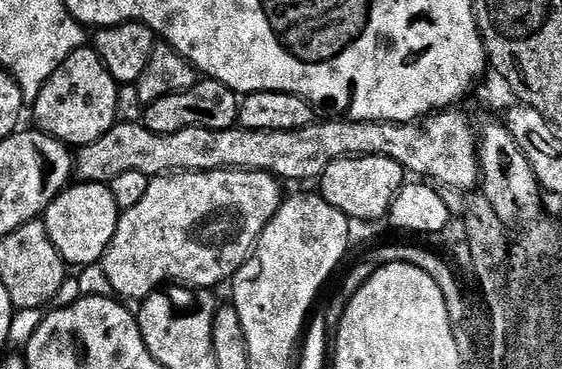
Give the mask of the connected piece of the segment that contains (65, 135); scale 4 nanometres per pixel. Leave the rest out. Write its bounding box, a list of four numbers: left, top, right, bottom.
[33,48,120,148]

